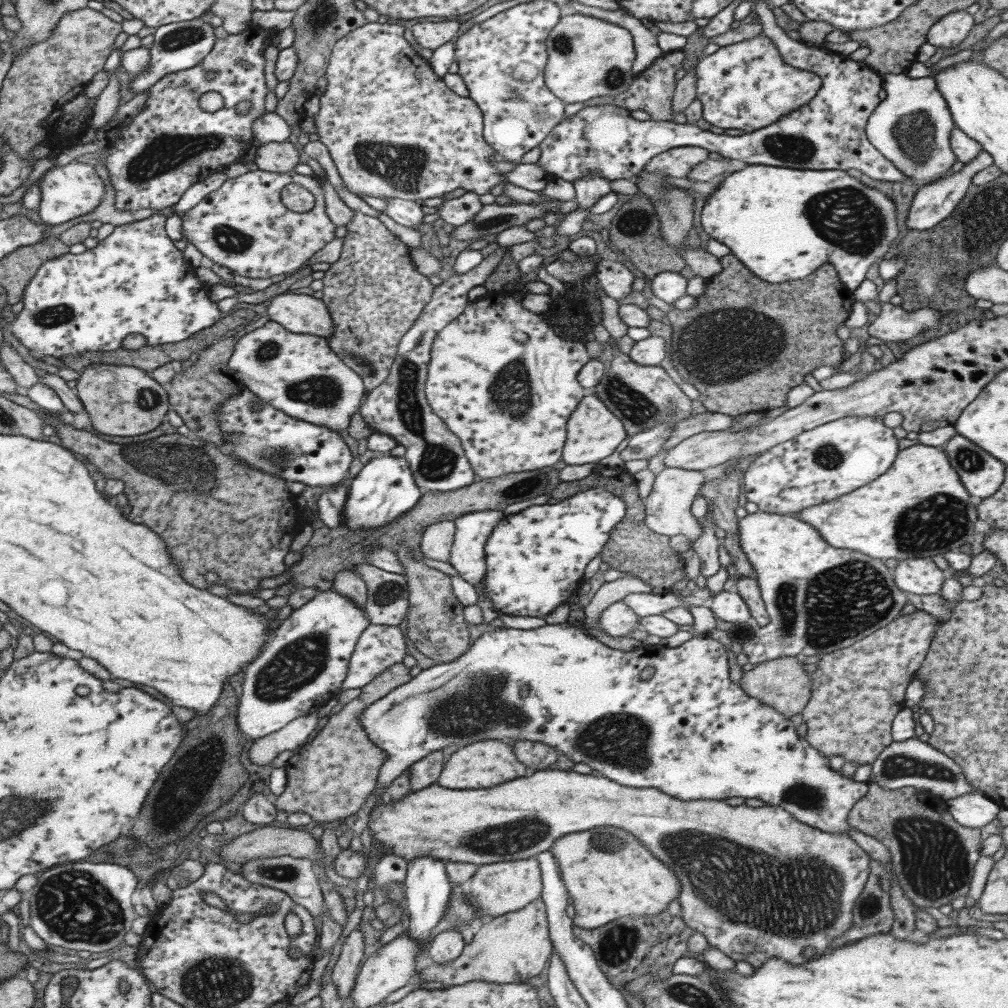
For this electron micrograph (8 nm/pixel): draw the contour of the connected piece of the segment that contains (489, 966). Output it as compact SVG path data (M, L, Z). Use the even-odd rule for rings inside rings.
M532 900L525 907L482 922L474 928L469 945L465 945L459 956L445 964L427 966L418 972L418 984L441 982L444 987L483 981L495 984L525 982L529 977L543 975L551 953L548 935L548 920L543 901Z

